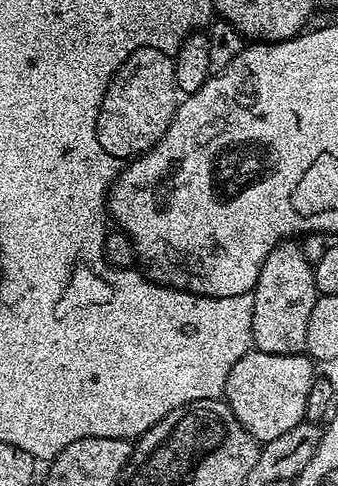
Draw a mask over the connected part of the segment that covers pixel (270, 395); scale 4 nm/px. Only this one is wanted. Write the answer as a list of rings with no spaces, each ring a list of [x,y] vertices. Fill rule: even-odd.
[[[252,349],[229,369],[225,402],[253,438],[260,444],[268,443],[304,422],[309,389],[317,378],[315,370],[316,364],[306,354],[278,355]]]

